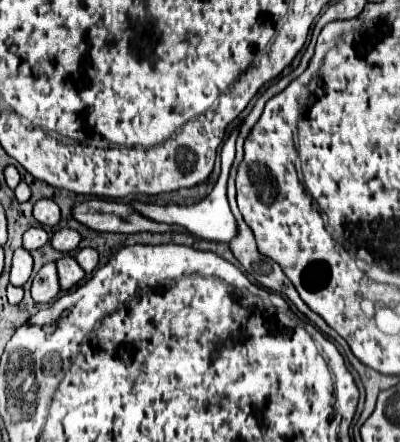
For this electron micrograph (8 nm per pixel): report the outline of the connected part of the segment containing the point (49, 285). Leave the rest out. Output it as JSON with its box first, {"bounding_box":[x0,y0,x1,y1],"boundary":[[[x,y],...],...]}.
{"bounding_box":[32,263,60,303],"boundary":[[[46,263],[32,279],[32,299],[36,303],[50,303],[60,293],[56,263]]]}

